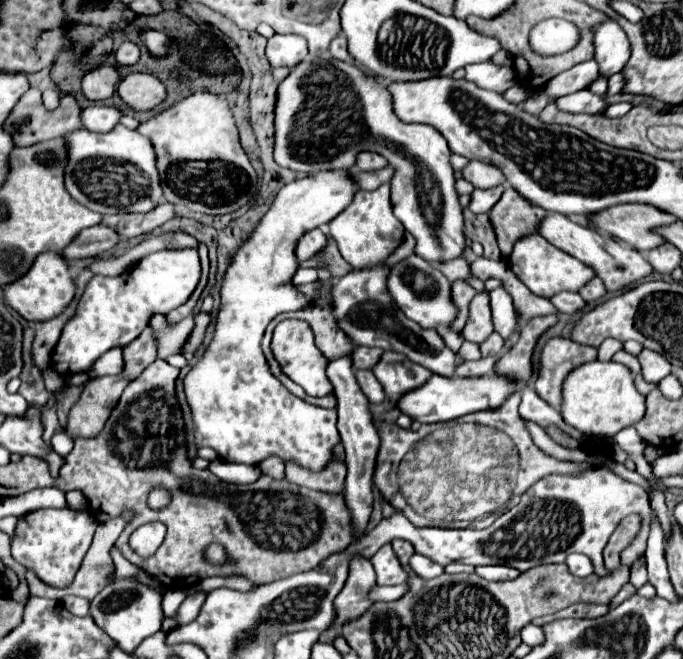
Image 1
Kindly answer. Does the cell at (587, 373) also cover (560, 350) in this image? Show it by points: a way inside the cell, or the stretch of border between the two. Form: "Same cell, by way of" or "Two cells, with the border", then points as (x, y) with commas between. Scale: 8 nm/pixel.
Two cells, with the border (559, 409), (561, 408), (561, 385), (563, 385), (565, 377), (573, 369), (578, 368), (579, 365), (587, 364), (597, 359)

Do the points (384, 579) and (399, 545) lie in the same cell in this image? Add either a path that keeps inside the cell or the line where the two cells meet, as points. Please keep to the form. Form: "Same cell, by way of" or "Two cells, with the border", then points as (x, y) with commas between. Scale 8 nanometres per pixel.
Two cells, with the border (391, 543), (394, 552), (396, 552), (398, 558), (400, 559), (400, 564), (407, 571), (409, 571)

